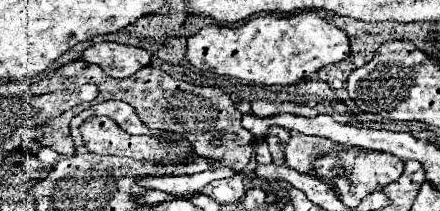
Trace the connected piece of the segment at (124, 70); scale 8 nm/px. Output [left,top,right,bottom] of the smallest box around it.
[81,42,151,78]

